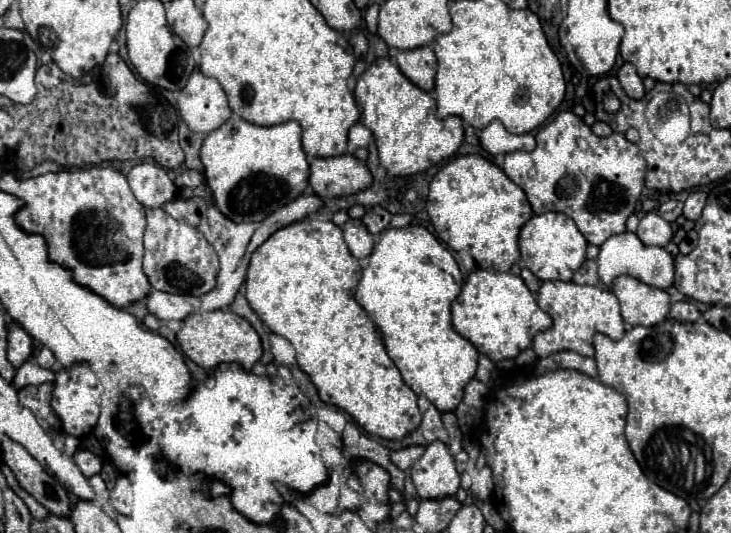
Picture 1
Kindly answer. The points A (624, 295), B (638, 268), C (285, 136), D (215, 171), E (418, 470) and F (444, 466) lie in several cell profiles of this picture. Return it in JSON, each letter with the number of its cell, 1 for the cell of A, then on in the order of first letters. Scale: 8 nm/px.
{"A":1,"B":2,"C":3,"D":3,"E":4,"F":4}

